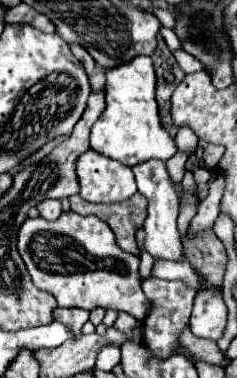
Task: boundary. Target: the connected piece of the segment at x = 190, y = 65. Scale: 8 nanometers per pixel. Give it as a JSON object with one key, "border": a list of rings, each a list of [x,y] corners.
{"border":[[[174,50],[172,54],[174,54],[174,58],[176,58],[178,66],[180,66],[186,74],[192,74],[192,72],[202,70],[202,64],[200,64],[194,56],[190,56],[188,52],[184,52],[184,50]]]}

